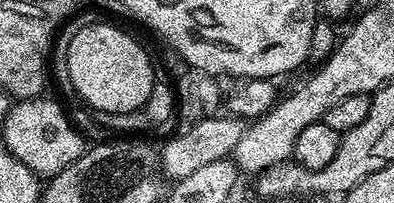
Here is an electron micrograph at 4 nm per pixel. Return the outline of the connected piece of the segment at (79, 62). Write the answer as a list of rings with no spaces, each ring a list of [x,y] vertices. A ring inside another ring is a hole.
[[[105,19],[76,33],[67,50],[67,71],[73,93],[81,96],[78,98],[88,108],[104,113],[126,113],[143,108],[155,84],[153,61],[148,51],[127,30],[108,25]]]

